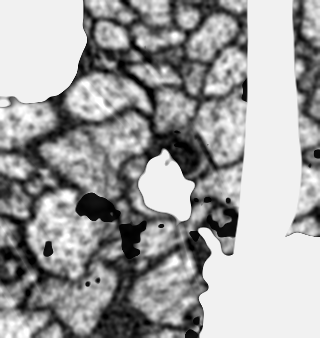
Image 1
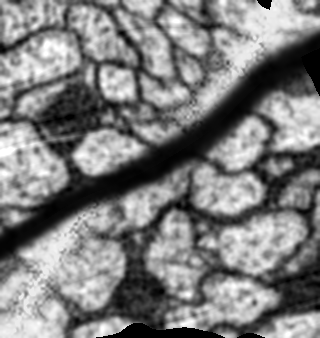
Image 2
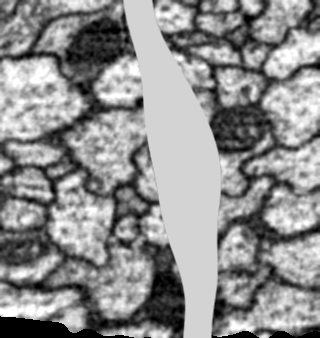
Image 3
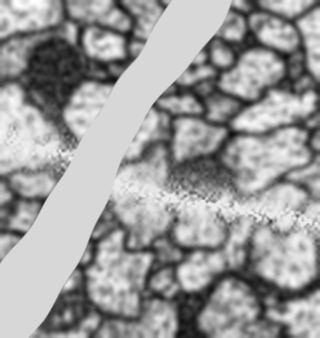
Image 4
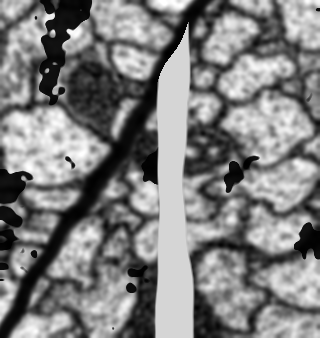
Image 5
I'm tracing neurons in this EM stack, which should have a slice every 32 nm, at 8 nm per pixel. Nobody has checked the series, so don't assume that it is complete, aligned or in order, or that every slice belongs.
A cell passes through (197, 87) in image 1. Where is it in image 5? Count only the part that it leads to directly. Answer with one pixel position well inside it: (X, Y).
(204, 75)

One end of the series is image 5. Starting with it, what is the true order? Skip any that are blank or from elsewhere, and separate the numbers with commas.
5, 3, 4, 2, 1

